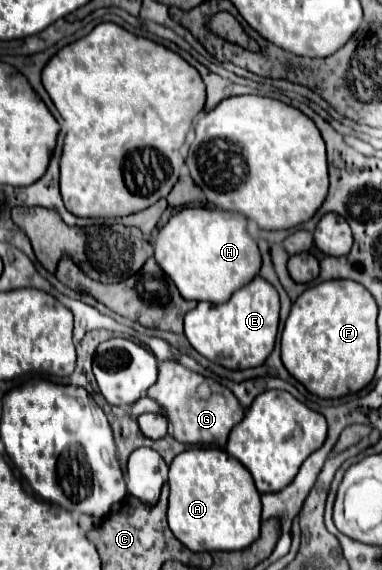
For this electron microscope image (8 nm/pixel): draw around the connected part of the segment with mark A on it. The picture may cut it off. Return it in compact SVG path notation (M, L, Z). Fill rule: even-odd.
M184 450L170 464L168 484L168 526L192 552L242 550L260 534L260 494L248 470L224 450Z

